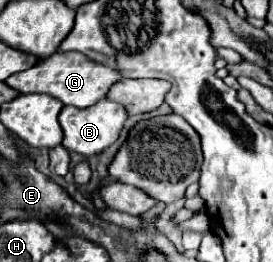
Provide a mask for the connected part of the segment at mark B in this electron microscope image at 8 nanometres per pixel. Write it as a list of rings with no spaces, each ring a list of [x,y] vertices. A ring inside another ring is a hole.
[[[102,99],[98,101],[94,107],[86,107],[86,109],[78,109],[78,107],[64,107],[60,113],[60,125],[64,129],[64,141],[62,145],[68,151],[76,151],[84,157],[92,157],[98,155],[102,151],[106,151],[120,135],[124,123],[128,119],[128,111],[126,107],[122,107],[120,103],[114,103],[110,99]]]

